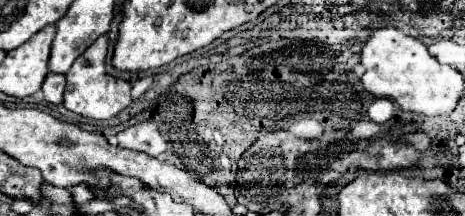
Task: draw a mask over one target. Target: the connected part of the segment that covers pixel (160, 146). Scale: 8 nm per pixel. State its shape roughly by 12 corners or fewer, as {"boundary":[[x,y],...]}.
{"boundary":[[144,121],[118,133],[118,145],[158,157],[166,141],[156,123]]}

